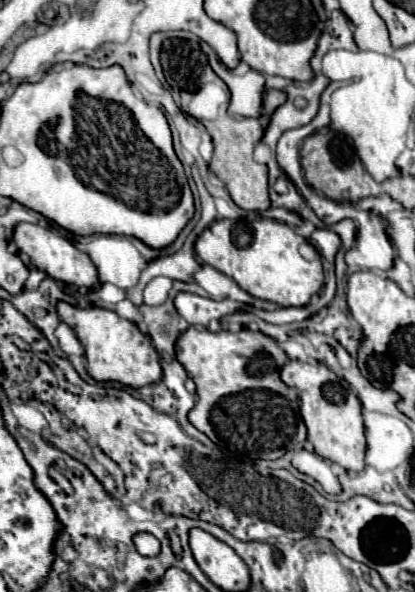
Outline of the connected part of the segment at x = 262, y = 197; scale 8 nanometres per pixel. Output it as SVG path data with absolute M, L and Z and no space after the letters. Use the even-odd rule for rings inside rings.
M270 89L264 95L266 115L262 115L262 121L260 119L236 121L230 115L222 115L222 119L214 119L214 123L204 123L208 133L212 135L212 141L214 141L214 155L212 155L212 161L210 161L210 171L216 173L224 181L224 185L230 191L232 201L246 211L266 211L266 209L270 209L268 167L262 165L262 163L256 163L254 157L252 157L252 151L264 137L266 123L270 121L270 113L274 113L284 101L286 101L284 91Z

